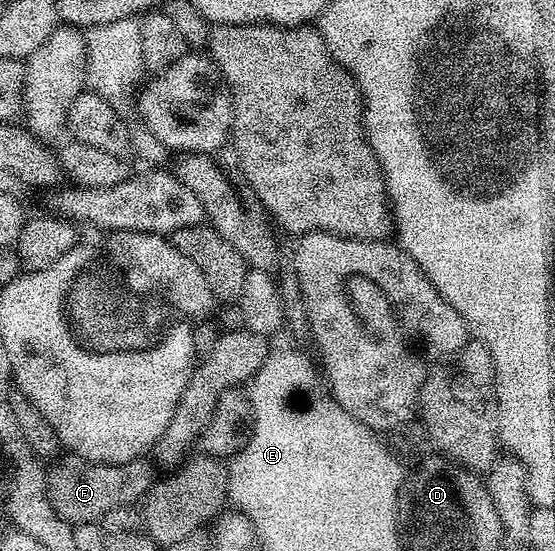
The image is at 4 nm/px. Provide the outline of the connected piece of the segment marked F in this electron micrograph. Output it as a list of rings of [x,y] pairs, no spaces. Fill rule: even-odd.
[[[60,458],[54,464],[56,467],[52,470],[50,468],[46,472],[47,497],[51,500],[55,512],[72,525],[76,523],[99,523],[104,515],[108,515],[111,511],[116,511],[119,507],[130,508],[132,506],[131,503],[137,502],[136,504],[138,504],[153,486],[151,467],[147,464],[148,460],[146,458],[134,459],[132,463],[121,463],[118,465],[113,463],[87,463],[83,459],[66,458]]]

